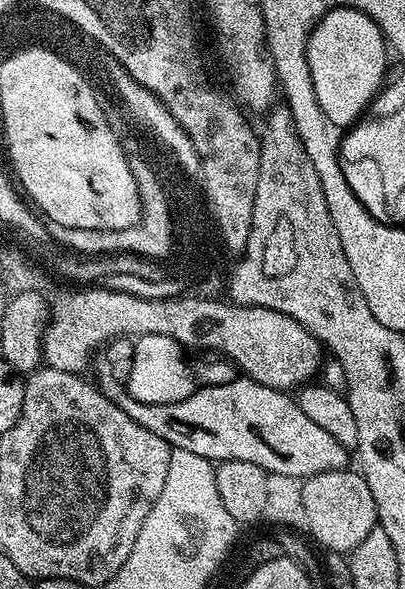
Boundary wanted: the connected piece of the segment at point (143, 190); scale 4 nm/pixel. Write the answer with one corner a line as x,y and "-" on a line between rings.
135,158
129,161
129,165
141,200
140,220
135,226
128,227
127,230
103,231
101,229
88,230
79,227
64,228
55,223
54,220
45,220
48,237
54,243
83,256
86,256
90,250
101,250
101,248
103,250
105,248
131,248
131,250
149,252
149,254
163,254
167,250
167,244
169,244
169,220
167,220
165,200
161,198
161,192
159,192
159,184
151,176
151,170
143,164
139,164

